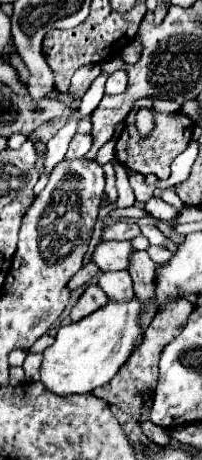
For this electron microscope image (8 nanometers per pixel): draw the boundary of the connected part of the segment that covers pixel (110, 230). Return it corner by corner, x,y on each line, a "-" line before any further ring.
115,221
111,225
107,225
103,229
103,235
101,235
101,241
123,241
123,239
133,239
137,237
141,231
139,231
139,225
137,223
127,223
127,221

